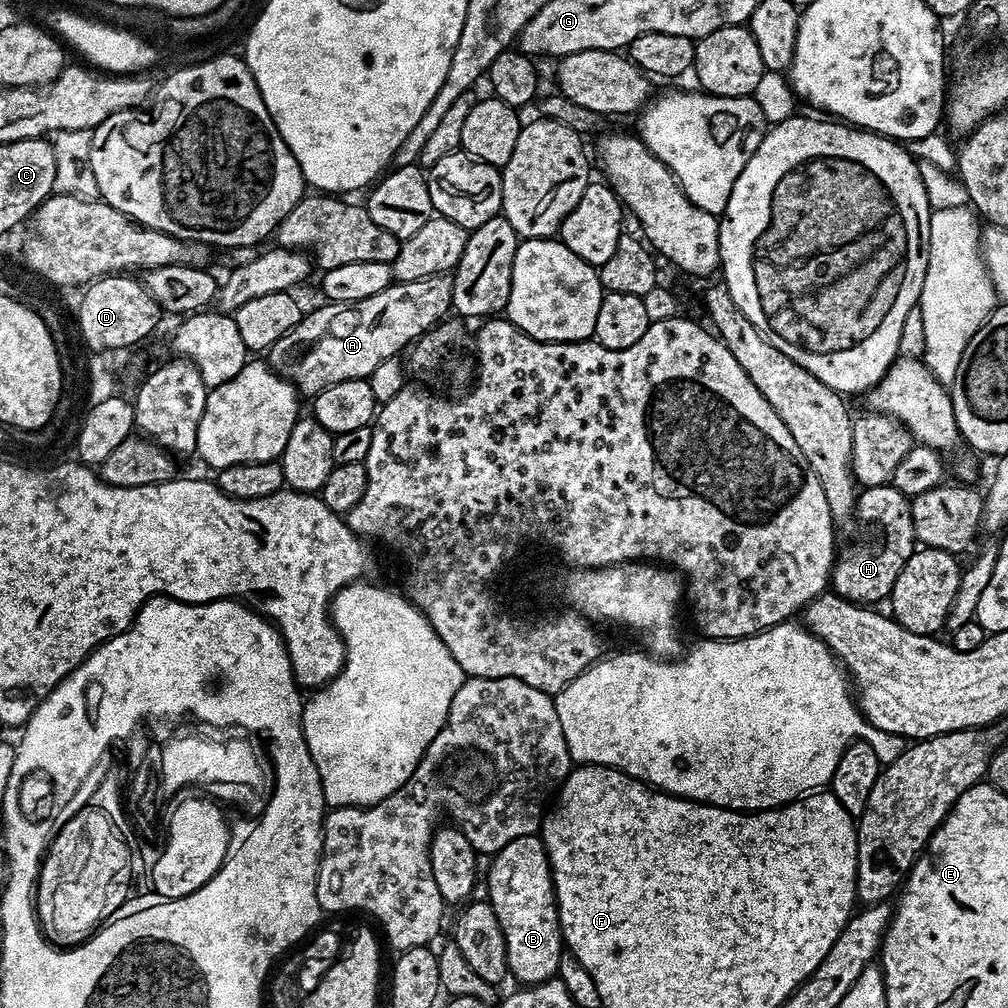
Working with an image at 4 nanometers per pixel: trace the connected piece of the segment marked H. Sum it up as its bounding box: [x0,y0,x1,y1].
[831,482,916,606]

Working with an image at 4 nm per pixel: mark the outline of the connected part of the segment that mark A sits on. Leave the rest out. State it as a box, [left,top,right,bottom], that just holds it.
[266,274,453,398]

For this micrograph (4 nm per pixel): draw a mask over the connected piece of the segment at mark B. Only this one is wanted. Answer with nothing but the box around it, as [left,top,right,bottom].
[486,835,565,986]

